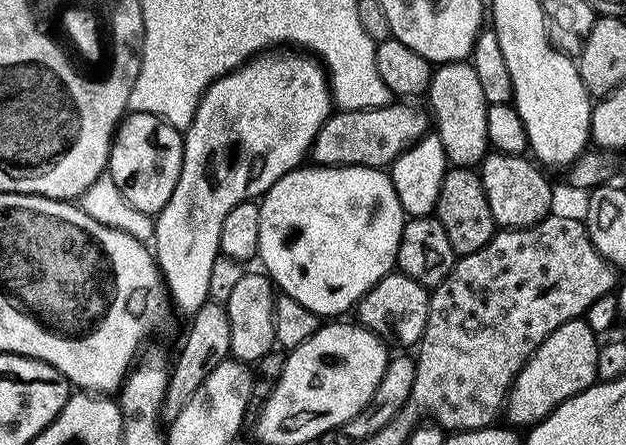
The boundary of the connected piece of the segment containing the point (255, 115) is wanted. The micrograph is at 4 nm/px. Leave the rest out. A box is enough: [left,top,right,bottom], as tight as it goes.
[151,52,334,316]

